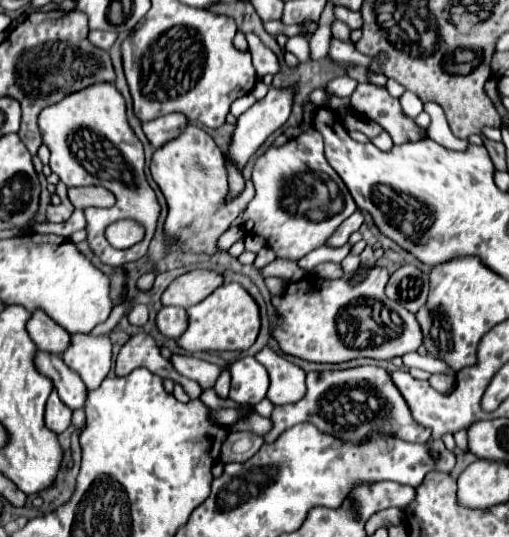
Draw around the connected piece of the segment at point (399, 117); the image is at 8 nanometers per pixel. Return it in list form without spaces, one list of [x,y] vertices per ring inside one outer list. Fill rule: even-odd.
[[[358,84],[350,96],[350,108],[362,118],[372,118],[378,122],[390,134],[394,144],[418,142],[418,136],[422,136],[422,130],[418,130],[414,120],[402,112],[400,102],[392,98],[386,88]]]

